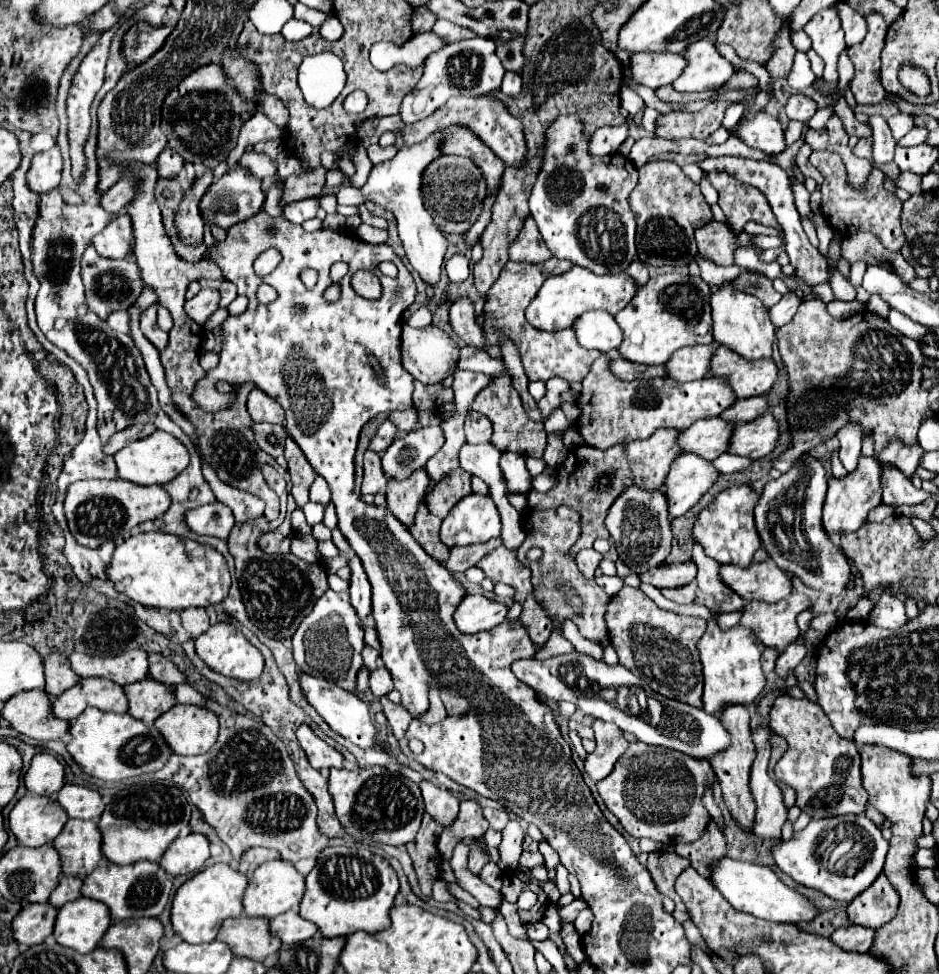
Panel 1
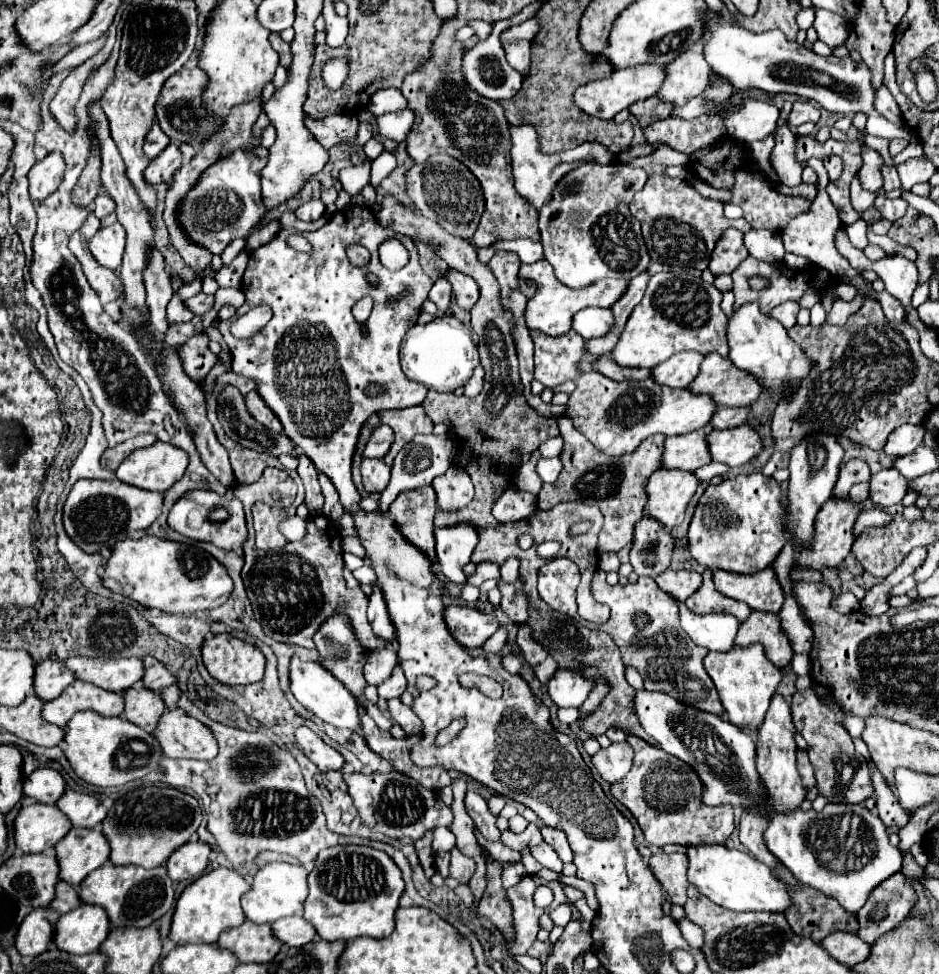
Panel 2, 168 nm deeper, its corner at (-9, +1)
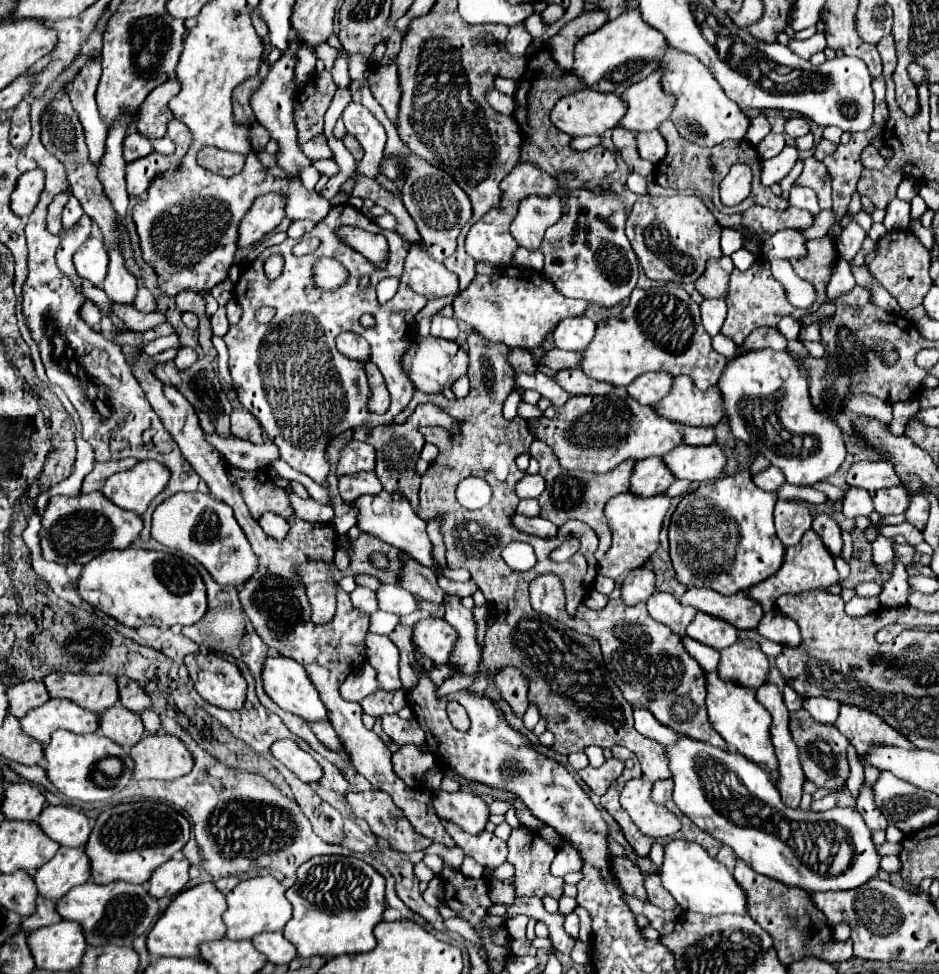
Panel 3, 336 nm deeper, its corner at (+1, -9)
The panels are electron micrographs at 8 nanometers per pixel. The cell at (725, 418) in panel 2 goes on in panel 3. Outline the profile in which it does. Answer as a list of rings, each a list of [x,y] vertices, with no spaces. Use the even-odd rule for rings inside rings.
[[[684,427],[684,443],[688,445],[710,445],[714,441],[714,427]]]

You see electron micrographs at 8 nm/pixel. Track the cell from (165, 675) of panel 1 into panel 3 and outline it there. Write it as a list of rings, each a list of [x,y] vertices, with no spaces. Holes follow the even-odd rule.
[[[120,675],[118,677],[118,687],[120,687],[120,703],[130,709],[140,713],[142,709],[146,709],[150,705],[150,695],[130,677]]]

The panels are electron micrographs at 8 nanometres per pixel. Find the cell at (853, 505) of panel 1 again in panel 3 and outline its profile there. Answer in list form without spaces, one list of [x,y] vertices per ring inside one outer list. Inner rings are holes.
[[[808,529],[804,533],[804,539],[800,539],[798,545],[786,549],[784,563],[782,563],[780,571],[776,571],[776,575],[764,579],[764,583],[758,583],[758,585],[750,587],[748,597],[756,599],[764,607],[764,611],[770,611],[770,609],[774,609],[776,599],[784,593],[824,589],[824,587],[834,585],[834,583],[838,583],[838,571],[834,567],[834,559],[832,559],[832,555],[828,555],[828,549],[824,547],[824,541],[820,539],[820,535],[816,535],[816,531],[812,531],[812,529]]]

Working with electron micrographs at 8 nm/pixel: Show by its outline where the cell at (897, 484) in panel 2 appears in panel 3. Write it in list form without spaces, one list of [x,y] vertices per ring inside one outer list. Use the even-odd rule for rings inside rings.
[[[850,487],[846,497],[844,497],[844,507],[842,507],[844,515],[848,519],[854,519],[856,515],[870,515],[874,511],[872,507],[872,497],[868,491],[864,489],[856,489],[856,487]]]

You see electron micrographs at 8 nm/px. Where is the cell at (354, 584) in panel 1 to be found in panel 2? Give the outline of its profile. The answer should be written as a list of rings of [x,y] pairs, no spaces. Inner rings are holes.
[[[374,587],[374,595],[370,597],[370,603],[368,603],[368,621],[372,625],[374,635],[380,637],[384,643],[396,641],[396,629],[394,629],[394,623],[390,621],[386,601],[378,587]]]

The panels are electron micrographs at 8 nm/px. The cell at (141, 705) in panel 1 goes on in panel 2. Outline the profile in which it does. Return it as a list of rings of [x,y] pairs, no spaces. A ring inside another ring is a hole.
[[[142,685],[124,691],[124,717],[130,723],[146,729],[148,733],[154,731],[154,725],[158,723],[164,711],[166,707],[158,693],[150,689],[142,689]]]

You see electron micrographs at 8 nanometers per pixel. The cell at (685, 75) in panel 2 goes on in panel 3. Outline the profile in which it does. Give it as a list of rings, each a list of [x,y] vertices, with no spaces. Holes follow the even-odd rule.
[[[660,71],[648,75],[640,83],[634,83],[624,91],[628,101],[628,113],[622,117],[622,125],[630,131],[652,131],[672,115],[672,95],[664,95],[660,87]]]

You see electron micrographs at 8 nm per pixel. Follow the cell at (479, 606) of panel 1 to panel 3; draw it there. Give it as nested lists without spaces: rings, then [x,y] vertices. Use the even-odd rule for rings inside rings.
[[[426,617],[420,619],[412,633],[412,643],[416,651],[424,657],[430,657],[434,663],[448,663],[456,647],[458,631],[448,625],[446,619]]]

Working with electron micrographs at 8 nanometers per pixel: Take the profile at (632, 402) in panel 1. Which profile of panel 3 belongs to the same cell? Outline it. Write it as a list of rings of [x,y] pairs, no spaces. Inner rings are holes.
[[[624,387],[608,395],[572,395],[562,407],[556,407],[556,417],[530,423],[540,441],[548,443],[564,469],[582,469],[592,473],[608,473],[626,459],[664,457],[684,441],[680,423],[660,419],[656,409],[640,405]]]

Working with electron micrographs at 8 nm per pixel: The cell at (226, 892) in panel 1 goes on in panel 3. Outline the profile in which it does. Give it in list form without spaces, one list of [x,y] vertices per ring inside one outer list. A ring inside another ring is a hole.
[[[200,883],[176,895],[164,915],[156,921],[152,931],[148,933],[148,953],[150,955],[174,955],[174,957],[196,957],[198,945],[202,941],[220,939],[226,935],[226,927],[222,921],[222,911],[226,909],[226,897],[216,889],[214,883]]]

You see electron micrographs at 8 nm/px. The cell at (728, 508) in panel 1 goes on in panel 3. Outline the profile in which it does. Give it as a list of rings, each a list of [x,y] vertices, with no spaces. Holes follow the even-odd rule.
[[[748,469],[714,483],[704,483],[688,493],[678,503],[670,523],[670,557],[676,579],[686,587],[708,587],[722,595],[732,595],[774,575],[784,559],[784,545],[778,541],[774,529],[776,499],[776,493],[762,491],[752,483]]]

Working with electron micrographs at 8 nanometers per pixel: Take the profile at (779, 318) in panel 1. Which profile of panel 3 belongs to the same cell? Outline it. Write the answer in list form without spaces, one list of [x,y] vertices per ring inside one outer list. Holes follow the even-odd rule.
[[[758,327],[756,331],[752,331],[752,335],[748,335],[748,339],[744,341],[742,345],[742,351],[744,349],[764,349],[764,347],[770,347],[774,351],[784,351],[786,349],[786,337],[774,329],[774,327]]]

